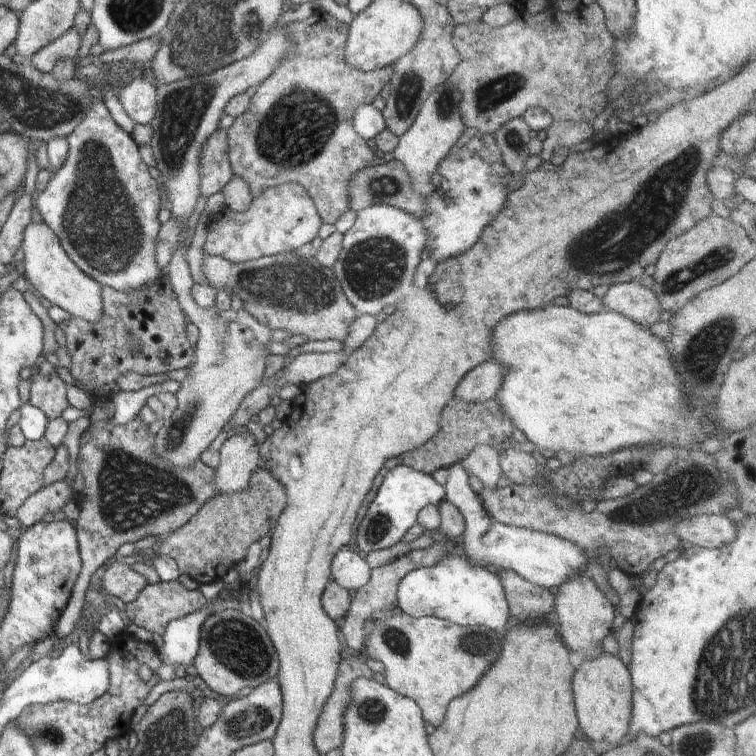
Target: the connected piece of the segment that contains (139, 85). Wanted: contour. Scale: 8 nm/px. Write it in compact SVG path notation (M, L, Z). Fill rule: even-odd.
M149 75L134 78L118 89L120 103L126 114L139 125L151 125L158 105L157 90L151 84Z

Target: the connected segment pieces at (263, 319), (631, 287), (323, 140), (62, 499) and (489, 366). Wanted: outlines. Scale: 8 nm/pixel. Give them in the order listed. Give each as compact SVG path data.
M202 250L202 256L204 256L202 272L210 280L211 286L216 290L227 291L229 294L238 296L242 300L243 310L272 331L288 330L292 334L310 338L310 341L332 339L344 342L350 334L354 320L358 318L358 312L344 296L333 270L323 266L310 250L262 257L242 264L229 262L222 256L206 254L206 250Z
M639 280L610 285L603 300L603 311L618 312L643 328L658 322L664 312L654 292Z
M324 11L318 12L288 25L287 32L294 34L297 56L280 62L270 77L258 85L248 111L236 117L227 130L227 144L232 173L246 182L252 198L260 196L272 186L297 183L305 188L314 202L321 222L334 225L350 207L352 176L374 165L376 160L372 143L354 130L352 114L358 106L371 105L379 94L384 94L394 70L391 66L373 72L352 68L344 60L344 42L349 26Z
M68 480L54 482L30 496L17 512L17 518L22 522L23 529L28 529L41 522L46 512L55 514L68 500L76 498L73 489L68 486Z
M488 360L485 364L476 366L456 386L454 397L464 402L478 402L478 404L490 401L490 398L494 398L502 388L504 370L506 370L504 364L496 360Z

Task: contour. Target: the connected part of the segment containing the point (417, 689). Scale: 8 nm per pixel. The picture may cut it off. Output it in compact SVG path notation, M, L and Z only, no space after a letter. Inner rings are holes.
M396 614L392 618L374 621L374 632L366 638L364 655L371 663L380 663L385 671L386 684L396 694L414 700L422 712L425 722L440 726L446 715L448 704L470 692L484 674L498 662L502 652L502 638L505 632L498 632L488 626L459 626L437 617L412 618L408 614Z

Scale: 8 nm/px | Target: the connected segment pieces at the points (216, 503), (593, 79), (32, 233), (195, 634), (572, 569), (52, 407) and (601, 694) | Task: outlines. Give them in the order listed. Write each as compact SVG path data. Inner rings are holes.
M256 468L244 490L219 494L208 500L189 522L166 535L160 546L149 553L172 558L180 574L187 574L199 584L223 580L230 566L237 565L248 554L250 544L274 526L278 520L276 516L280 517L286 502L286 492L278 486L278 480L267 470Z
M592 4L584 15L557 8L530 14L523 7L506 26L492 27L483 21L455 25L452 43L461 60L448 82L462 94L464 127L494 135L506 120L521 118L533 107L553 113L558 121L592 121L609 105L605 98L604 106L603 95L614 74L612 42L604 12Z
M44 222L31 223L24 230L22 246L24 250L24 260L19 266L21 267L22 275L28 281L29 286L35 289L41 299L47 305L56 305L68 312L71 317L82 318L84 322L98 322L102 318L102 287L98 282L95 282L90 276L82 273L78 266L68 258L68 254L63 250L62 244L54 235L54 232Z
M208 600L202 610L194 610L182 618L170 620L163 635L164 646L159 656L164 662L184 666L192 672L194 658L200 648L200 630L204 620L218 608L219 600Z
M458 462L449 467L448 482L444 485L446 500L452 502L460 510L465 521L465 530L460 544L461 553L470 564L478 564L495 571L510 570L520 578L534 585L549 589L560 584L570 582L574 576L580 576L587 570L590 553L581 550L572 542L520 526L511 526L492 520L484 508L480 506L480 499L474 494L466 470Z
M44 361L32 374L28 404L42 410L46 418L58 418L68 408L66 385L50 362Z
M604 652L596 658L586 658L579 668L574 670L571 688L579 729L586 737L601 749L618 747L627 740L630 710L632 710L632 682L629 668L618 656Z

